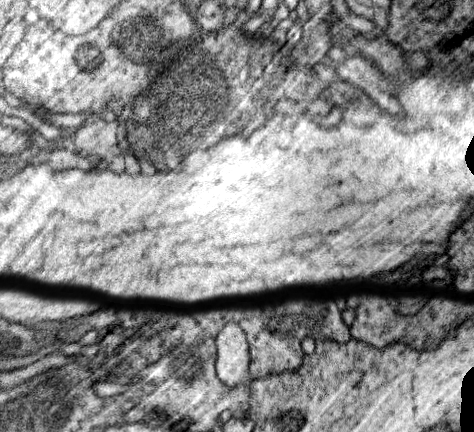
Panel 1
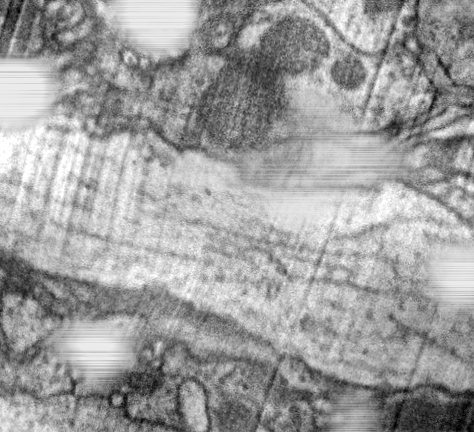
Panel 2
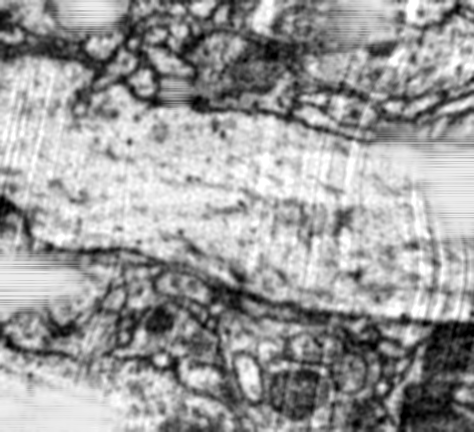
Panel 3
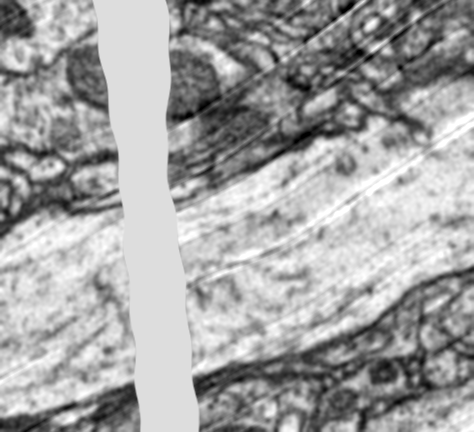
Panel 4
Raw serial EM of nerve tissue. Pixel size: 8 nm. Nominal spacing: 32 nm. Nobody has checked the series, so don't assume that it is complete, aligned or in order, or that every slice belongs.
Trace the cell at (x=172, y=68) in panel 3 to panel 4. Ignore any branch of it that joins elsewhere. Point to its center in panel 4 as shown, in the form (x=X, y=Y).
(x=313, y=105)

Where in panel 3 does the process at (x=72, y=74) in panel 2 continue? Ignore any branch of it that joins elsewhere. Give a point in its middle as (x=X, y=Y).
(x=125, y=63)

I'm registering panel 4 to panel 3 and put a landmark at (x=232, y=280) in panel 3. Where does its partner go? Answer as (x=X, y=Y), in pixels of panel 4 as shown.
(x=300, y=345)

